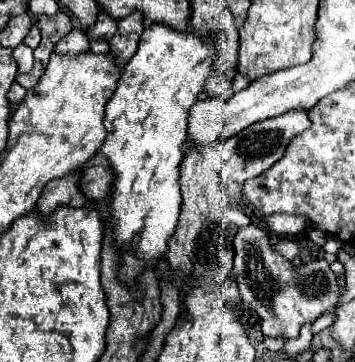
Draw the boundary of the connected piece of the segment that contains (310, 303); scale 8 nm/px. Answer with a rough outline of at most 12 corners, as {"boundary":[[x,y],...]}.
{"boundary":[[257,221],[235,241],[241,299],[295,339],[339,301],[325,259],[293,266]]}

